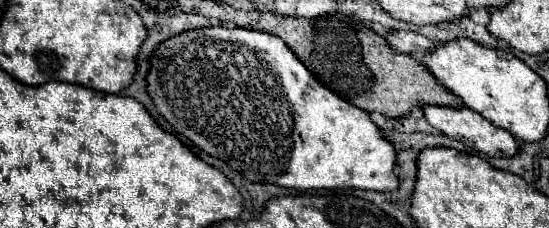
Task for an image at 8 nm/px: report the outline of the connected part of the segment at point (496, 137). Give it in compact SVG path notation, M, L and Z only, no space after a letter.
M425 106L421 108L423 114L425 114L425 120L435 126L439 132L447 134L449 138L455 138L455 140L461 140L465 146L471 146L475 148L477 152L483 152L487 156L495 156L495 158L509 158L513 156L513 152L517 152L517 146L515 146L515 138L507 132L507 130L501 130L497 126L493 126L489 120L481 118L477 112L469 110L469 108L449 108L449 106Z

